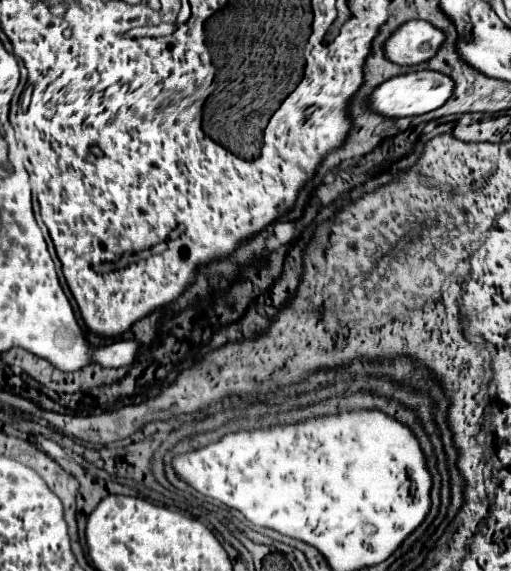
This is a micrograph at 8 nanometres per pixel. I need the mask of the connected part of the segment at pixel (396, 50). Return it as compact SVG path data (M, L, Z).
M428 21L404 23L384 45L386 57L398 65L420 65L430 61L446 41L446 33Z

